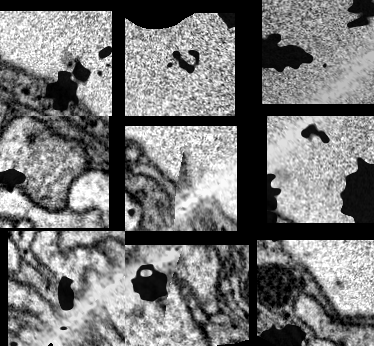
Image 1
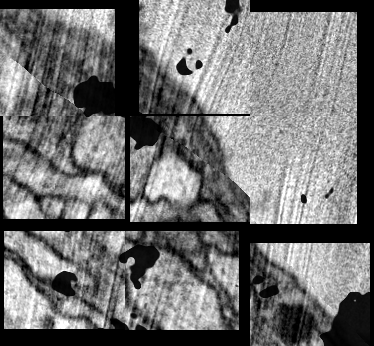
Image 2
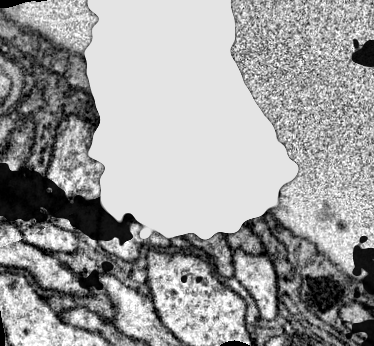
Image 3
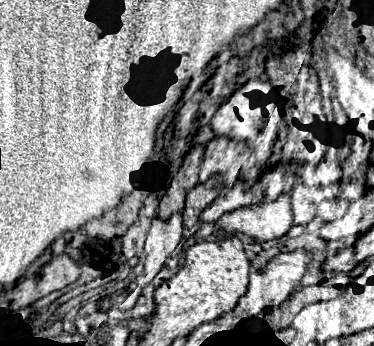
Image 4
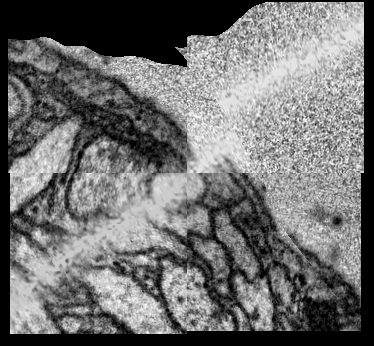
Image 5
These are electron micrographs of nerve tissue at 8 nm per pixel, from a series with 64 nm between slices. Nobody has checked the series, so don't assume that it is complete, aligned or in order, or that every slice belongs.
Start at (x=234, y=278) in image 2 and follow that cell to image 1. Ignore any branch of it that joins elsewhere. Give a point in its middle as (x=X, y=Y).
(x=202, y=265)

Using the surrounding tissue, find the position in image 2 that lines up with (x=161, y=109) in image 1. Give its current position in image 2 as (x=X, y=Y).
(x=229, y=72)

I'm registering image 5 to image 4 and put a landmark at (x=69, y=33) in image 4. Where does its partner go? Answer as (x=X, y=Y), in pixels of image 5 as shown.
(x=322, y=75)

